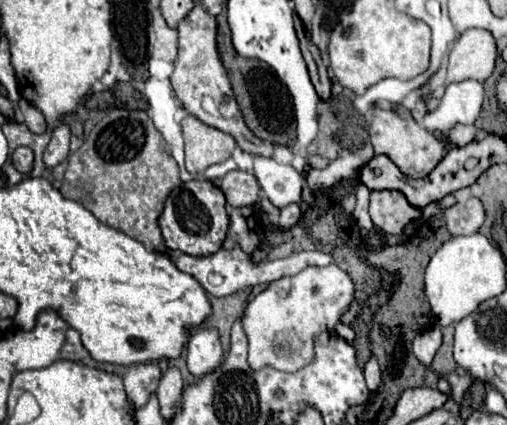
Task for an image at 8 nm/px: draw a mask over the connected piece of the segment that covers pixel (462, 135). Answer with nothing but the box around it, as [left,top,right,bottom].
[369,110,477,178]

